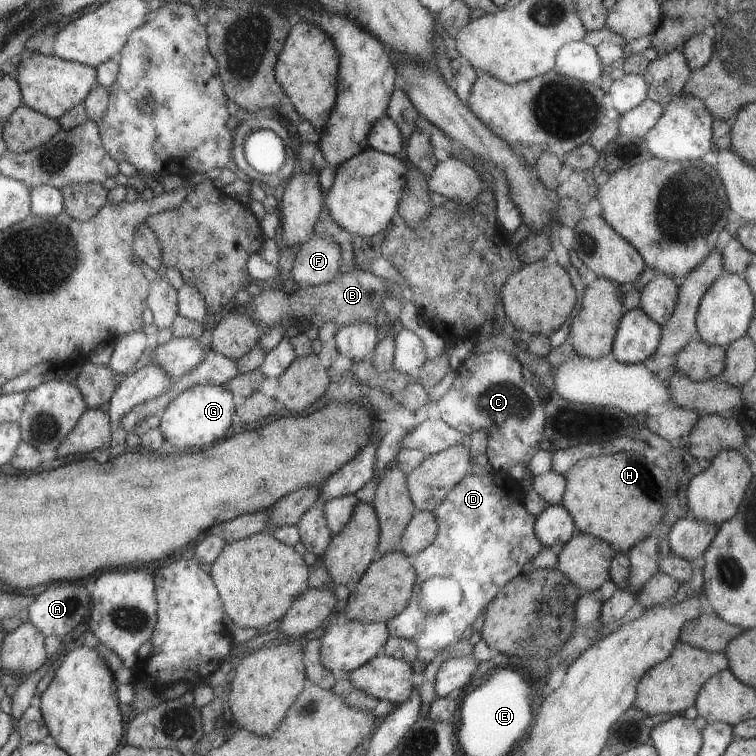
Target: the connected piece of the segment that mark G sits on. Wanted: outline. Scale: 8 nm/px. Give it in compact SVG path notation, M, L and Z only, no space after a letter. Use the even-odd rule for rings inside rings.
M197 385L188 388L185 392L178 394L170 402L160 415L158 427L144 432L140 436L142 448L156 452L162 444L164 438L174 446L174 448L202 448L210 446L216 440L224 438L228 428L236 423L236 404L233 395L224 385Z

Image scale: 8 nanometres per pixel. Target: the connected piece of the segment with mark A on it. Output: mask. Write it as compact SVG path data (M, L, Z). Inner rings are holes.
M58 584L35 595L28 608L29 622L44 637L65 637L89 614L91 598L84 586Z

